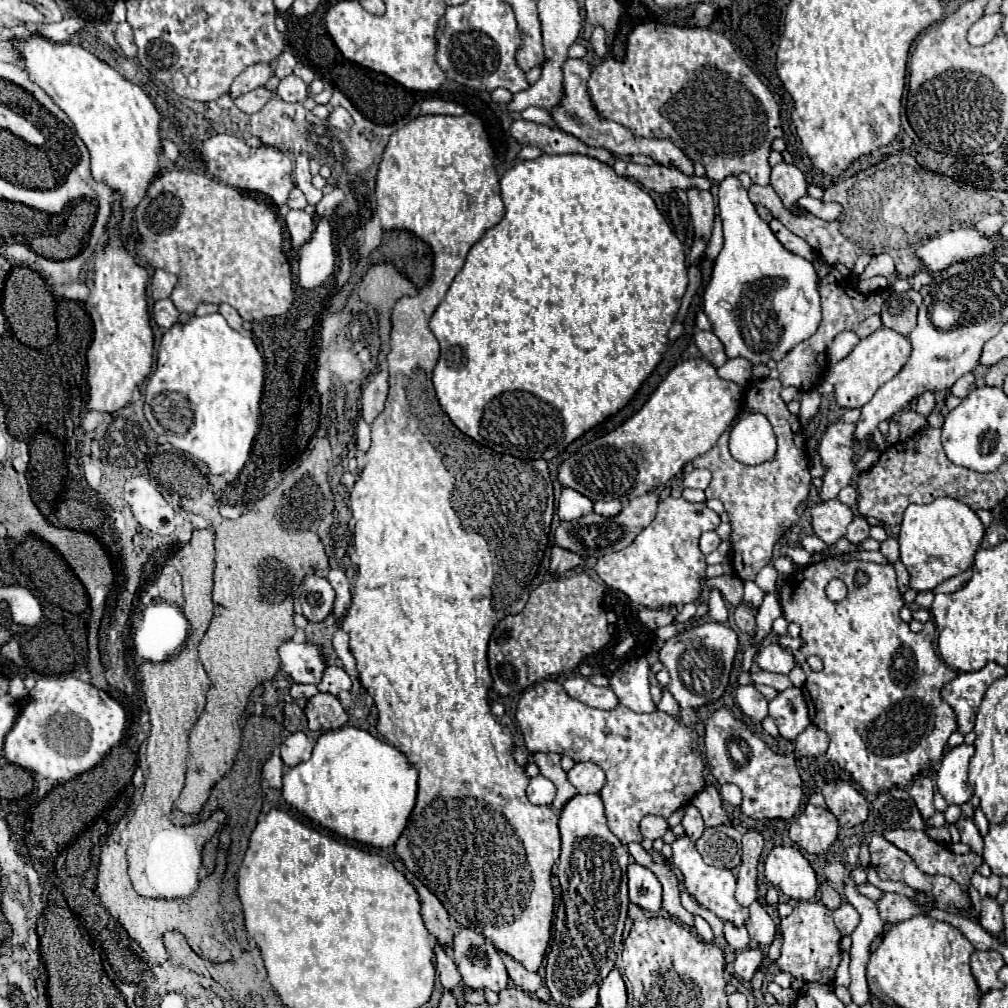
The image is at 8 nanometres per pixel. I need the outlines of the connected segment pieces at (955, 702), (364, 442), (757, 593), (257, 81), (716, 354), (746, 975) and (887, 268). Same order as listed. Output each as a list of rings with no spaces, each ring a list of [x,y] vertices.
[[[988,663],[984,669],[974,673],[958,673],[954,681],[944,685],[942,699],[954,709],[958,717],[958,731],[964,735],[974,729],[976,711],[984,701],[986,689],[1000,677],[1006,675],[1006,669],[998,663]]]
[[[360,419],[358,421],[358,433],[356,433],[356,445],[358,445],[358,449],[360,451],[368,451],[368,447],[370,447],[370,425],[364,421],[364,419]]]
[[[748,581],[744,583],[744,601],[750,603],[750,605],[760,605],[762,603],[762,597],[764,593],[758,589],[758,585],[754,581]]]
[[[262,63],[252,65],[252,67],[244,69],[244,71],[234,79],[228,95],[230,95],[232,99],[236,99],[236,97],[240,97],[240,95],[244,95],[244,93],[248,93],[248,91],[252,91],[252,89],[256,89],[256,87],[264,87],[266,81],[270,79],[270,75],[272,75],[272,71],[270,71],[268,65],[262,65]]]
[[[700,331],[696,333],[696,347],[700,349],[700,353],[718,369],[726,363],[726,353],[724,353],[724,345],[720,343],[720,339],[712,333],[712,331]]]
[[[752,945],[752,947],[746,947],[746,949],[738,951],[738,957],[734,961],[734,971],[744,981],[750,981],[750,977],[760,967],[760,963],[762,963],[762,951],[760,951],[760,947]]]
[[[880,253],[880,255],[874,255],[870,265],[866,267],[866,271],[860,275],[860,279],[868,279],[868,277],[874,277],[874,275],[892,275],[896,269],[894,269],[894,261],[888,253]]]

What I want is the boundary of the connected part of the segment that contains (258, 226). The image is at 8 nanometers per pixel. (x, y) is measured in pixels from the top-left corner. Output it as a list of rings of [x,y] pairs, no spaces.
[[[174,169],[154,179],[146,197],[136,207],[134,225],[142,237],[136,245],[138,255],[152,267],[178,275],[178,283],[172,291],[172,301],[178,311],[194,313],[200,303],[228,303],[244,321],[260,321],[264,317],[284,315],[290,309],[294,291],[290,265],[282,253],[282,227],[264,203],[222,181],[186,169]]]

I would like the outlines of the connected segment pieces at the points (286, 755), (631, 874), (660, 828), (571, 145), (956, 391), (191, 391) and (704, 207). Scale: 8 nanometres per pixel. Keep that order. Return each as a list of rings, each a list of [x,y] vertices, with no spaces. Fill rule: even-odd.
[[[294,733],[280,747],[282,761],[288,767],[294,767],[294,765],[298,765],[302,761],[308,761],[310,755],[312,755],[312,747],[314,747],[314,743],[312,743],[312,739],[308,739],[308,735]]]
[[[638,863],[628,865],[628,887],[630,887],[630,903],[634,903],[646,911],[652,911],[652,913],[660,911],[662,885],[650,869],[646,869]]]
[[[646,815],[644,819],[642,819],[642,823],[640,823],[640,831],[642,831],[642,835],[646,837],[646,839],[658,839],[658,837],[662,837],[664,833],[666,833],[666,829],[668,829],[668,823],[666,823],[666,819],[664,817],[660,817],[660,815]]]
[[[518,119],[512,123],[512,135],[516,137],[518,143],[536,145],[538,149],[542,149],[542,153],[578,153],[578,155],[594,157],[608,165],[612,165],[616,159],[606,149],[588,147],[564,131],[556,131],[556,129],[550,129],[532,121],[524,121],[524,119]]]
[[[968,373],[968,375],[962,375],[962,377],[954,383],[954,387],[952,387],[950,391],[952,391],[952,395],[956,395],[956,397],[966,397],[968,391],[974,387],[974,383],[976,383],[976,377],[974,377],[972,373]]]
[[[220,313],[190,317],[186,323],[176,323],[164,333],[160,341],[158,363],[146,385],[144,403],[150,409],[150,413],[146,413],[146,419],[154,433],[162,435],[174,449],[180,449],[204,461],[214,475],[240,473],[250,457],[254,435],[258,433],[264,359],[250,337],[252,338],[252,332],[245,330],[243,324],[242,331],[230,329]]]
[[[690,189],[688,191],[688,209],[692,215],[692,225],[694,225],[694,237],[696,239],[710,239],[712,233],[712,223],[714,223],[714,199],[710,191],[698,191]]]

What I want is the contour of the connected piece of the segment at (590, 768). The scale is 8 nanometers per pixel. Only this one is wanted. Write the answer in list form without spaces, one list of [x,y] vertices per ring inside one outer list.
[[[590,761],[576,763],[568,771],[568,779],[578,789],[578,793],[598,793],[606,783],[604,771]]]

